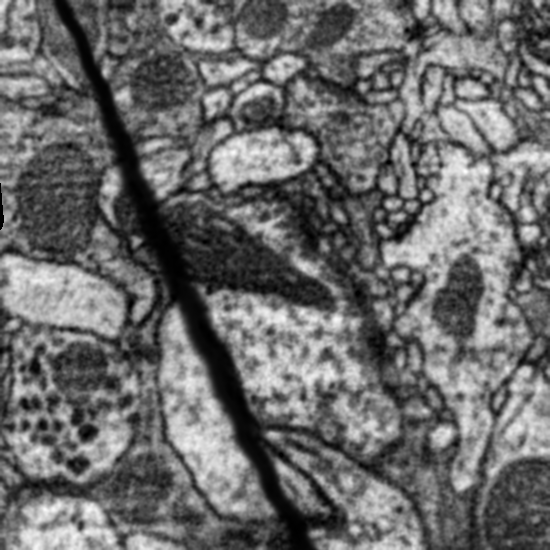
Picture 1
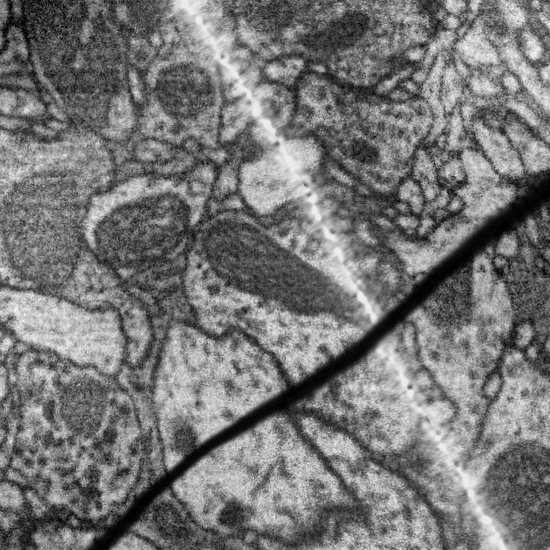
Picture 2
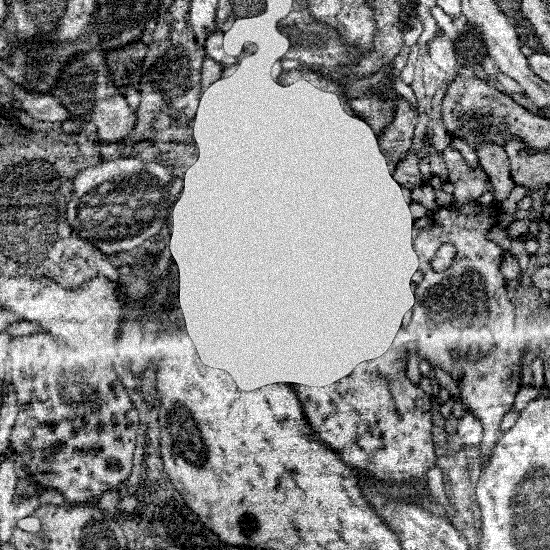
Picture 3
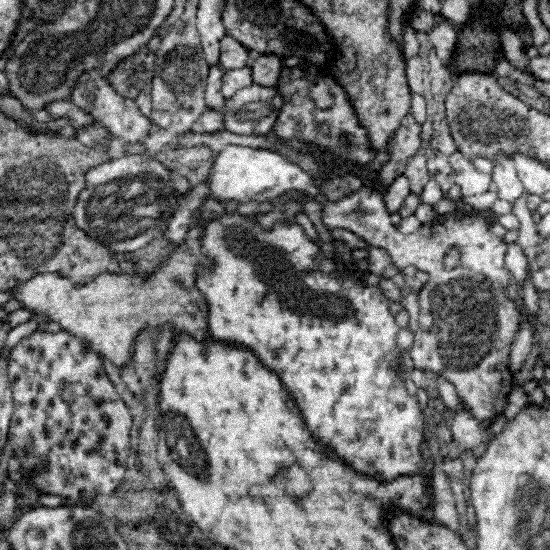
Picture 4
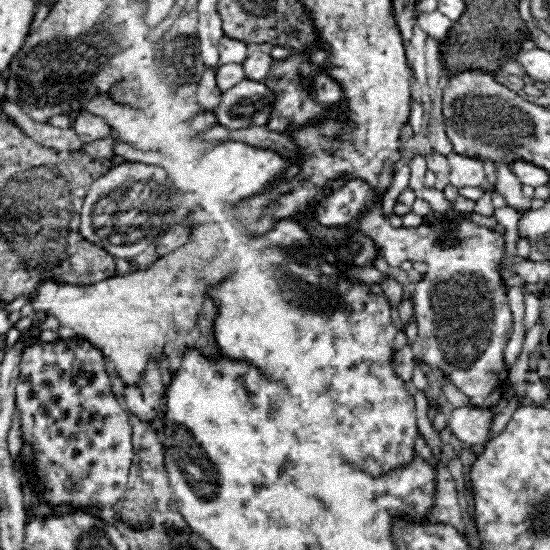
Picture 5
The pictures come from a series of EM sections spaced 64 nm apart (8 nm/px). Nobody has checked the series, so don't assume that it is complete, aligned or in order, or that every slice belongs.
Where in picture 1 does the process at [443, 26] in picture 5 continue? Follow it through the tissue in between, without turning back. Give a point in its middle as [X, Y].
[468, 88]

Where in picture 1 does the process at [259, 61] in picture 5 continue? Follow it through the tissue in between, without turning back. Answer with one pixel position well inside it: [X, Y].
[279, 71]

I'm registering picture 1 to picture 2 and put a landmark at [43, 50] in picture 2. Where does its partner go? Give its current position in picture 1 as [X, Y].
[52, 30]

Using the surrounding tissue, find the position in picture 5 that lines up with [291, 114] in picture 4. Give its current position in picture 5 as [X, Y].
[288, 107]

